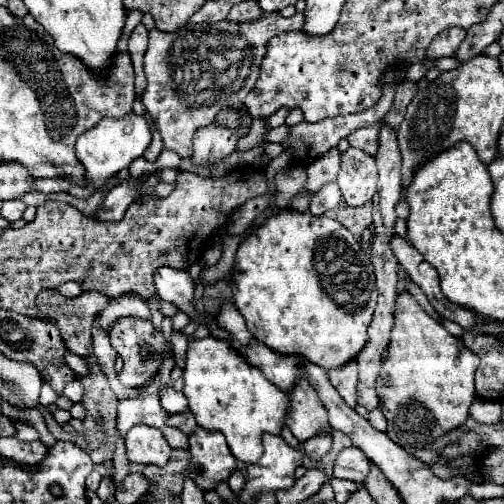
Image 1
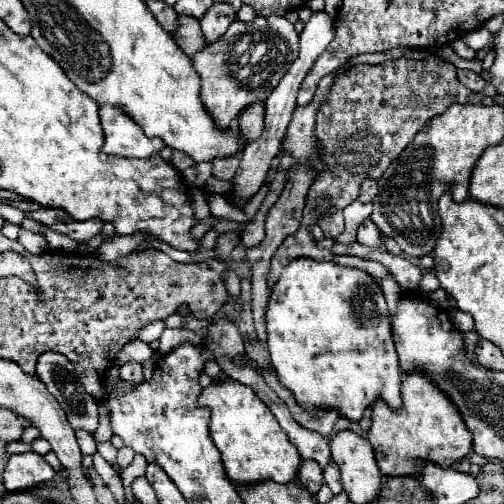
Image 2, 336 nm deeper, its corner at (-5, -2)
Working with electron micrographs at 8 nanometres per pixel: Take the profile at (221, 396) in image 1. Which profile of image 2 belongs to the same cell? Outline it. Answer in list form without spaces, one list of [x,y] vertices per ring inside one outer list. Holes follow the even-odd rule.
[[[224,379],[220,385],[206,387],[198,403],[212,411],[210,435],[222,453],[222,463],[230,481],[238,485],[252,485],[260,481],[276,481],[286,485],[296,479],[302,457],[280,429],[270,409],[258,399],[254,389],[232,379]]]

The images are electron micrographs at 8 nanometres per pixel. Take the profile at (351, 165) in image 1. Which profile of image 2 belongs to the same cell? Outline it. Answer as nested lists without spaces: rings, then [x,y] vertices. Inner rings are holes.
[[[366,179],[364,183],[362,183],[362,189],[360,189],[360,201],[362,203],[370,203],[374,197],[376,197],[376,193],[378,193],[378,185],[376,185],[376,181],[374,179]]]

